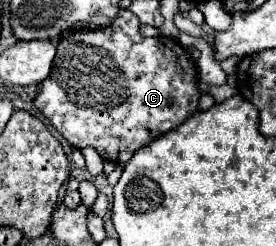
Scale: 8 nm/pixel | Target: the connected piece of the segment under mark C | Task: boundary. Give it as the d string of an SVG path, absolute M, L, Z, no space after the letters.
M118 17L110 27L60 39L52 73L38 85L34 107L72 147L94 147L104 161L124 165L136 149L182 125L196 113L198 99L198 73L186 49L168 37L144 37L138 17Z

